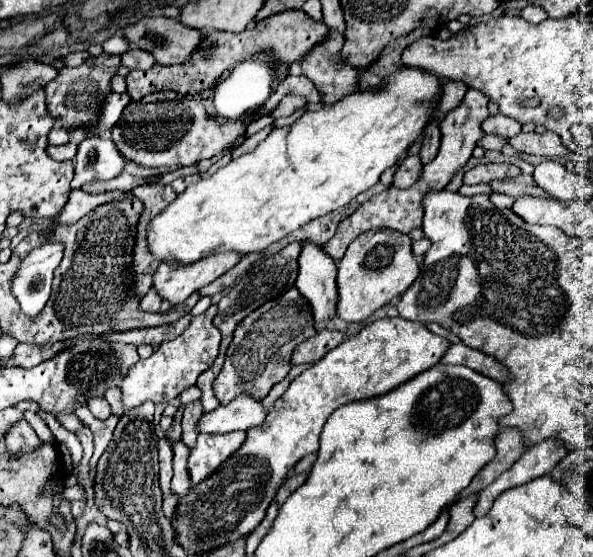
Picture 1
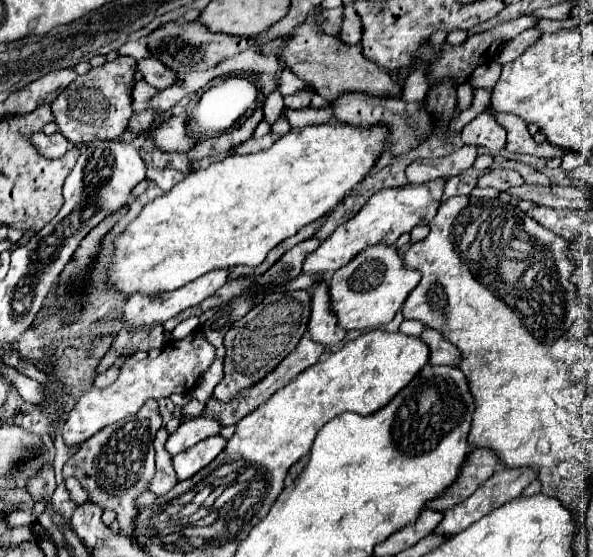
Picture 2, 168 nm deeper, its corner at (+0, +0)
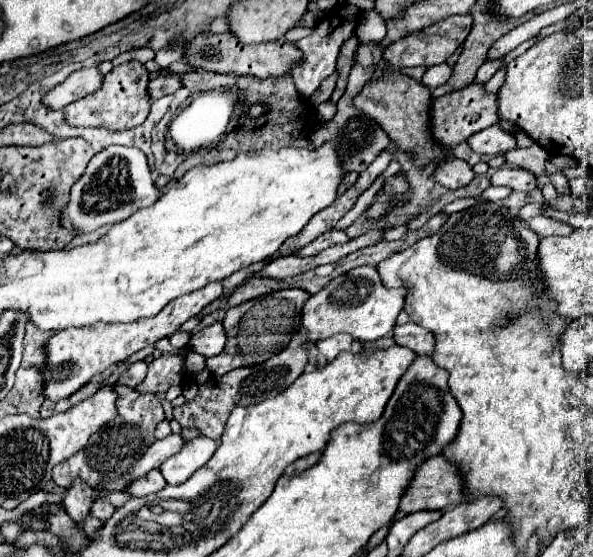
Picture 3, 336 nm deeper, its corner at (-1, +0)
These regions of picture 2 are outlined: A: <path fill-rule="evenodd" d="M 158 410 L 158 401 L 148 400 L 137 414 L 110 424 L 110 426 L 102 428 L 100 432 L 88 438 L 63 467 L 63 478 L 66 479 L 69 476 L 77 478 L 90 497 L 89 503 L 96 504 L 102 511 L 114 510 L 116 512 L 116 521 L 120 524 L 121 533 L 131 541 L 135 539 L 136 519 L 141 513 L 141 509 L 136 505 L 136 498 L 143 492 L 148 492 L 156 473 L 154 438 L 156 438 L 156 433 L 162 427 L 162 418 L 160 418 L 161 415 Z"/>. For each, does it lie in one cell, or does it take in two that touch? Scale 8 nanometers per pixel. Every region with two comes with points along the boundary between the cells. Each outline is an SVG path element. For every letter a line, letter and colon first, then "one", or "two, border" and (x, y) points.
A: one

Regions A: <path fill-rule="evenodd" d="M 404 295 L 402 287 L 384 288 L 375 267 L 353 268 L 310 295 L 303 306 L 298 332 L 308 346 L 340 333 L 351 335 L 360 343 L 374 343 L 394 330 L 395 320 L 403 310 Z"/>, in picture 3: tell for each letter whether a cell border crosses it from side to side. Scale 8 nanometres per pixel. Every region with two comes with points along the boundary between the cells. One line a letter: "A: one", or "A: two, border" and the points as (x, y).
A: one

